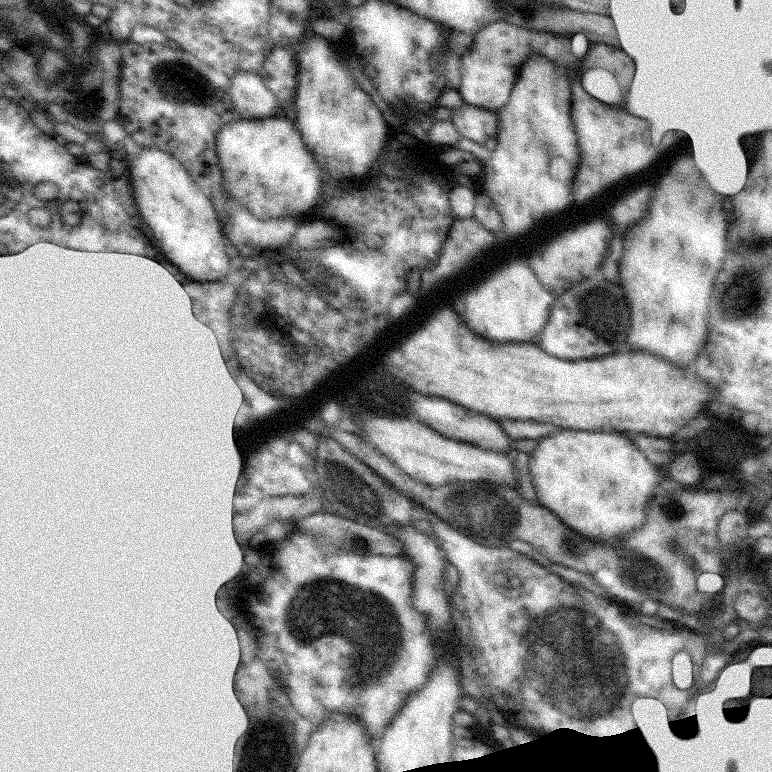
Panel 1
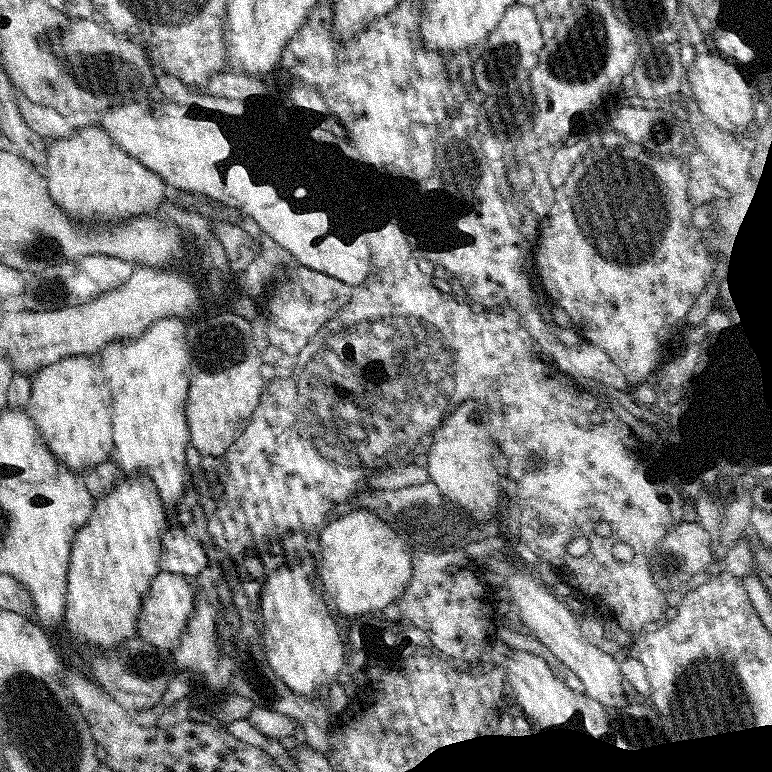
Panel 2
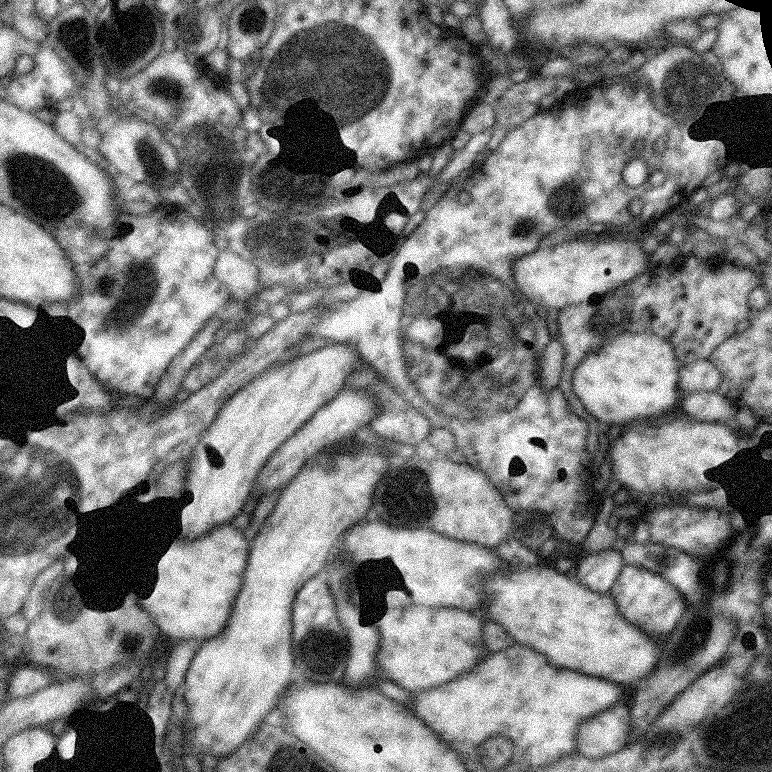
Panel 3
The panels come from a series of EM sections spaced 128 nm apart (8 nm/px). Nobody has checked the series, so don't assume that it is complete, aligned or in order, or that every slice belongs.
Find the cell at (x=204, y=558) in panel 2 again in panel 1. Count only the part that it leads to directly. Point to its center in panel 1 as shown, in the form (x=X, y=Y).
(x=474, y=123)

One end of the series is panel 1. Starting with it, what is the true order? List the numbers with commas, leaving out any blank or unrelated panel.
1, 3, 2

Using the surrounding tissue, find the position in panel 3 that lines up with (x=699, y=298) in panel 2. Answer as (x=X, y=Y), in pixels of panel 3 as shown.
(x=429, y=15)

